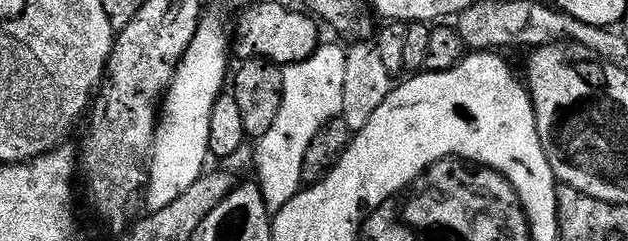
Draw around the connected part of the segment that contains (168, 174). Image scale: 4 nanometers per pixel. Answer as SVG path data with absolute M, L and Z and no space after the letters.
M202 16L195 39L191 39L191 47L187 47L159 110L153 152L147 166L147 184L143 190L143 205L149 211L167 207L167 203L179 199L179 195L206 172L205 160L211 157L211 111L231 73L231 37L215 18L209 16Z

